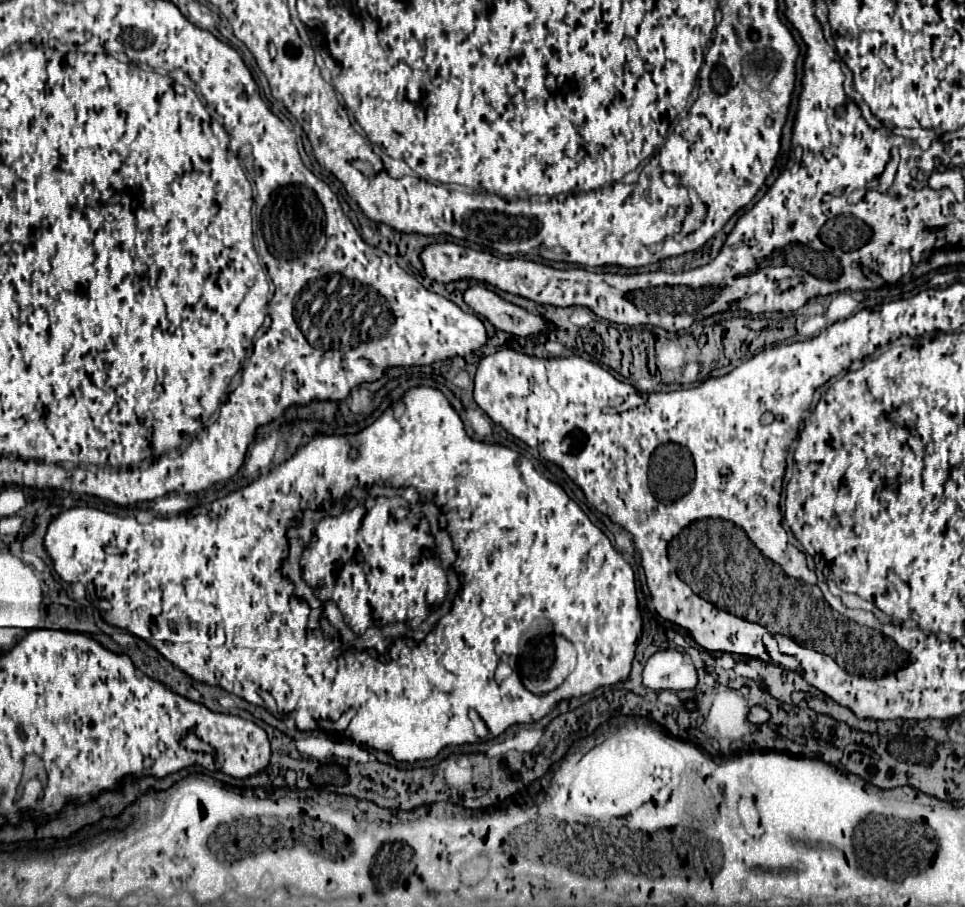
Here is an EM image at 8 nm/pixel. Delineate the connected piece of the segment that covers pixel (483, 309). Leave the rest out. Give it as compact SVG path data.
M482 285L468 287L464 291L464 301L476 315L486 317L496 329L512 335L526 337L550 329L550 325L546 325L546 321L540 315L532 315L526 309L504 301L494 291Z

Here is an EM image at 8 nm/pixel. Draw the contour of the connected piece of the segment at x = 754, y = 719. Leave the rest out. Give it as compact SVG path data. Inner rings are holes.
M756 705L756 707L752 707L752 709L750 709L748 719L750 719L750 723L754 723L754 725L762 725L762 723L766 723L766 721L770 719L770 713L768 713L768 709L766 709L766 707Z

